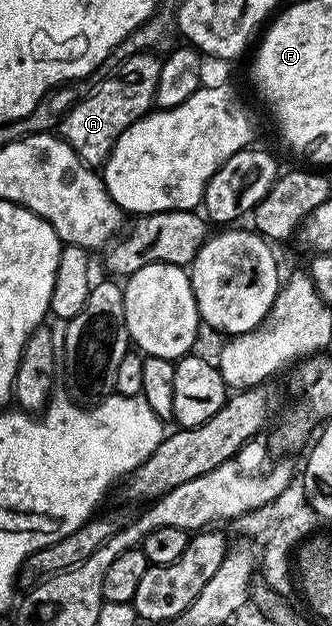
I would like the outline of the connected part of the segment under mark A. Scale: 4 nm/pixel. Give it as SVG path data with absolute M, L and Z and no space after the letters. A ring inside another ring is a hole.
M140 52L131 56L115 72L105 75L105 80L85 100L78 101L69 110L68 116L61 118L58 129L60 139L67 140L85 164L103 165L118 137L135 120L148 115L154 104L161 61L161 57L154 52Z

